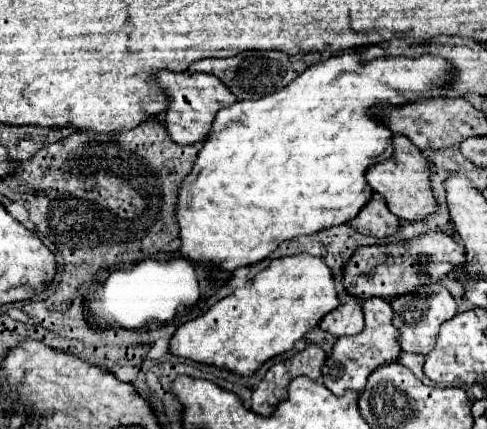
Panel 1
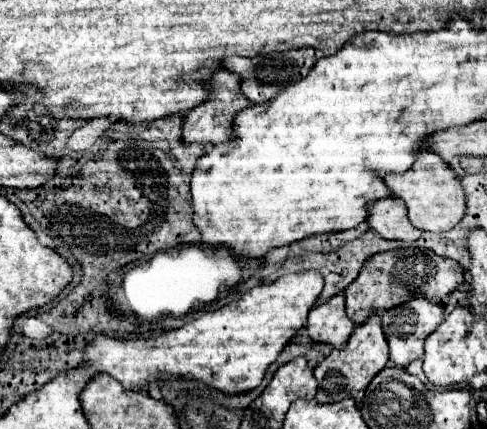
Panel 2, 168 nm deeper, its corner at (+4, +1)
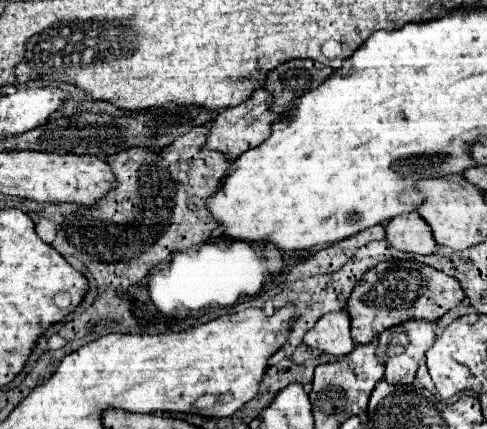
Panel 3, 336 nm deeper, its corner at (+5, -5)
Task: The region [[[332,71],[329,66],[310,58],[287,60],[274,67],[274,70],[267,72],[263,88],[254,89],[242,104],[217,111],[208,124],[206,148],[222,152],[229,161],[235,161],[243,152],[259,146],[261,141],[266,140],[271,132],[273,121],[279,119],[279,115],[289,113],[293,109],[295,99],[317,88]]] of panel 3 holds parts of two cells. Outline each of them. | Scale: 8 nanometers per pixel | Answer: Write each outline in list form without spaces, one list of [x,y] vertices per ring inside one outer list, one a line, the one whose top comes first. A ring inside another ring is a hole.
[[[310,58],[287,60],[267,72],[263,84],[273,96],[271,111],[275,114],[287,114],[293,109],[295,99],[317,88],[330,76],[332,68]]]
[[[254,89],[250,97],[231,108],[217,111],[211,123],[208,124],[208,133],[206,137],[206,148],[217,152],[222,152],[229,161],[235,161],[243,152],[255,148],[266,140],[271,132],[273,121],[279,119],[279,115],[271,111],[273,96],[266,89]]]

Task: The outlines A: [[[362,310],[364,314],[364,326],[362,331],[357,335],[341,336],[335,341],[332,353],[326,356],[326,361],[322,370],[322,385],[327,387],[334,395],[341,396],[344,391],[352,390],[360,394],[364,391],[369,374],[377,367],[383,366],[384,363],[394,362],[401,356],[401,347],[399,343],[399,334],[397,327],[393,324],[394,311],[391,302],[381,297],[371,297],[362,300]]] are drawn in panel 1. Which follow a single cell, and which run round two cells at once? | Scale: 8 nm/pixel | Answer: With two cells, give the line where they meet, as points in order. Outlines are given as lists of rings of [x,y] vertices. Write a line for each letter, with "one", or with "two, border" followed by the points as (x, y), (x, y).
A: one

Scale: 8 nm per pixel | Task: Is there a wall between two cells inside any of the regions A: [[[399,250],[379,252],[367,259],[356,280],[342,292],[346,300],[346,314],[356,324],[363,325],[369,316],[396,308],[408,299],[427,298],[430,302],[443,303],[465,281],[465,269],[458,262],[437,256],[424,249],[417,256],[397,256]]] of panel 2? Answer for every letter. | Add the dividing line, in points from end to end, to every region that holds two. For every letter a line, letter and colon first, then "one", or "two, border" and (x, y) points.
A: one

